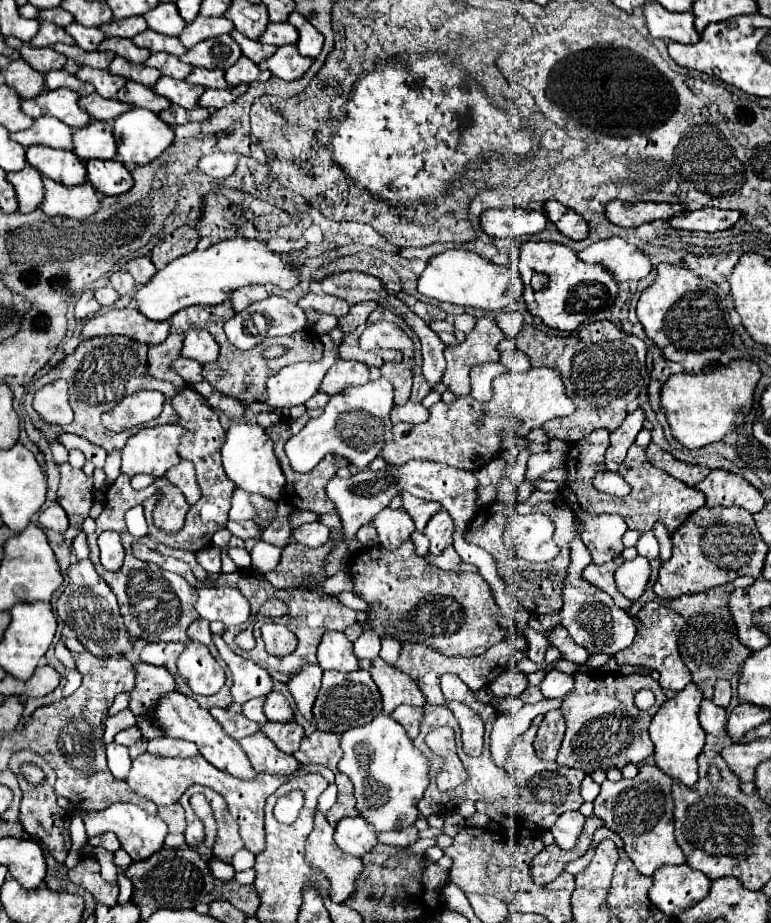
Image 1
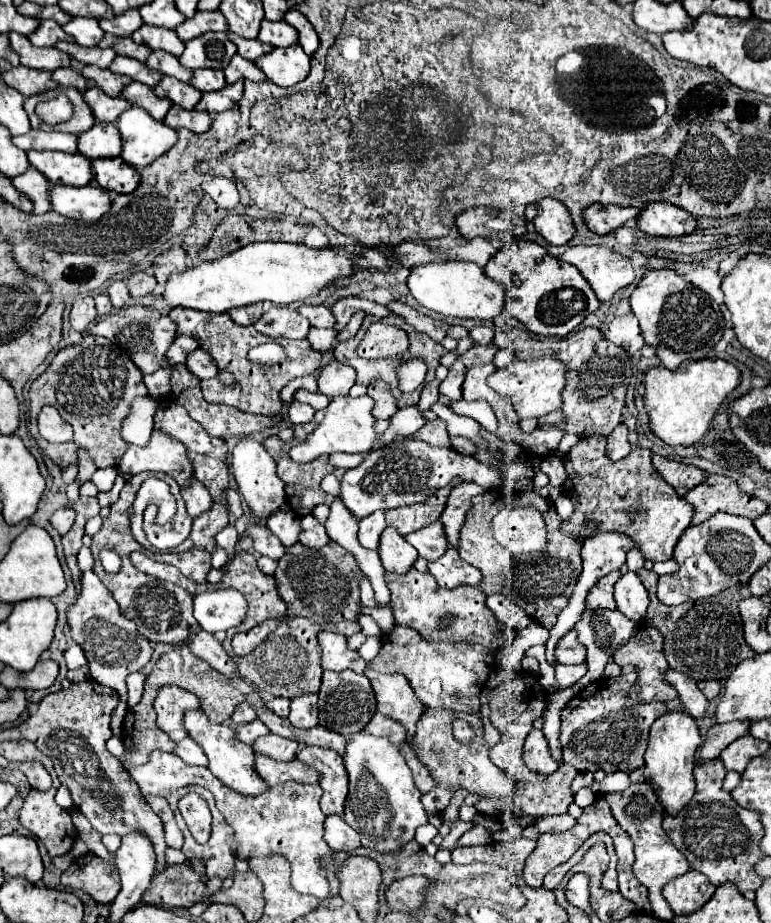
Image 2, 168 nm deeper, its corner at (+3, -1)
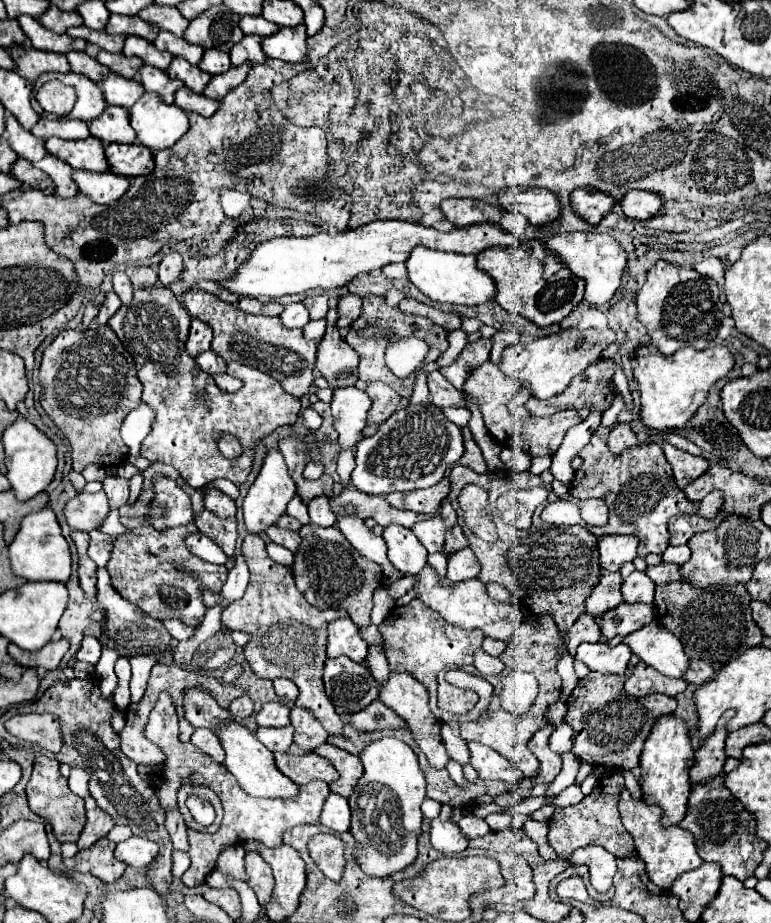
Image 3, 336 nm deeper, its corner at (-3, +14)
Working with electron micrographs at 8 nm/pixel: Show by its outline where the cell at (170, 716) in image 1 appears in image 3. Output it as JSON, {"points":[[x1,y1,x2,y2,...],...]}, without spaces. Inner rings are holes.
{"points":[[230,720,228,724,222,724,218,738,226,752,224,766,228,768,228,772,234,774,234,778,238,780,238,786,246,794,258,796,258,798,292,798,300,792,300,786,294,784,288,776,284,776,276,768,274,754,268,752,268,748,264,748,264,744,260,744,260,740,256,740,254,734,248,728,244,728,242,724,238,724,234,720]]}

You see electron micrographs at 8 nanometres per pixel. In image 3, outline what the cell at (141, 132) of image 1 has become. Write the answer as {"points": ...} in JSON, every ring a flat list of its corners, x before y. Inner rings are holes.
{"points":[[144,92,144,96,130,108,130,122,136,130,136,142,148,146,152,152,160,152,168,146,174,146,190,128,188,114,176,104,164,104,164,100,160,100,160,96,156,96,154,92]]}

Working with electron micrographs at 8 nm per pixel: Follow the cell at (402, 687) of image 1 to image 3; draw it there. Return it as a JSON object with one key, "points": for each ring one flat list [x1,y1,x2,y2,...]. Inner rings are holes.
{"points":[[402,672,402,674,390,674,388,682,386,682,384,688,380,690,380,700,382,700,390,710,394,710,398,716,402,716,402,718,406,720,406,724,408,724,410,730,412,730,414,740,418,742,420,750,426,754,428,762,430,762,434,768,446,768,446,764,448,764,450,758,448,758,448,754,446,754,444,740,442,740,442,736,440,736,440,728,442,728,442,726,438,726,438,720,432,716,432,712,430,712,430,708,428,708,428,692,426,692,426,688,424,688,420,682,416,682,412,676,408,676,406,672]]}

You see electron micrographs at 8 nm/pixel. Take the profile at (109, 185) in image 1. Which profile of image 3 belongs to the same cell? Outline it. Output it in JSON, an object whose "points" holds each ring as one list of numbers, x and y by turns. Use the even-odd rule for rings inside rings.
{"points":[[110,144,106,148,110,170,120,176,144,176,154,170,154,156,142,144]]}

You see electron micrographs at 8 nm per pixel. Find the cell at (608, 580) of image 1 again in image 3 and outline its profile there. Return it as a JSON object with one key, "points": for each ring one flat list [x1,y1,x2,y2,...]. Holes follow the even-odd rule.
{"points":[[620,572,602,574,598,586,586,598,586,612,590,616,594,616,596,620,600,620,608,610,622,604,624,600,622,600,622,594,620,594,620,586,622,586]]}

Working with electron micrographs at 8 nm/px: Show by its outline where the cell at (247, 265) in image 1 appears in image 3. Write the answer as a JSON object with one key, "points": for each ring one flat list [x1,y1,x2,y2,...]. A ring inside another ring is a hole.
{"points":[[382,220,370,222,356,230,346,230,338,234,320,232,310,238,276,238,260,244,256,252,248,258,248,264,242,264,236,276,224,282,224,290,248,296,248,298,282,298,286,294,298,294,308,290,334,290,348,286,358,274,372,272,386,264,406,262,410,252,416,246,426,246,444,252,458,254,480,254,490,246,500,248,516,248,520,240,504,230,500,224,472,224,466,228,454,228,450,232,438,232,434,228,426,228,422,224,412,224,404,220]]}

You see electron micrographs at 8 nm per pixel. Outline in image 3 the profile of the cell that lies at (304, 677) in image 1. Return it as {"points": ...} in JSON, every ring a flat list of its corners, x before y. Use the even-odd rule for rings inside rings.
{"points":[[294,706,290,718,294,728,294,742,302,752,310,754,316,746,326,742,328,734,324,732,324,728,320,728,320,724,316,724,316,720,312,720,312,716,308,716,308,712,304,712,304,708]]}

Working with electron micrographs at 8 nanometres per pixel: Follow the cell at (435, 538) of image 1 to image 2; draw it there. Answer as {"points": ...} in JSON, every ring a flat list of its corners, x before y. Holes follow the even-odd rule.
{"points":[[434,521,428,527,422,527,420,531,406,535,406,541,412,547,416,547,418,555,424,557,426,561,440,559,444,555,444,551,448,549,448,539,446,539,442,521]]}

